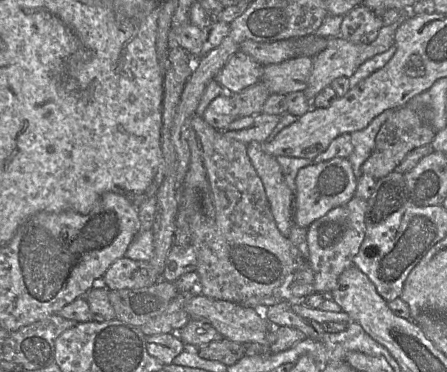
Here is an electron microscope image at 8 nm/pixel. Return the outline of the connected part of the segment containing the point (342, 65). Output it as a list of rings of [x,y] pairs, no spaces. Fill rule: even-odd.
[[[397,20],[393,24],[382,26],[376,39],[369,44],[353,43],[341,37],[328,39],[328,46],[312,58],[313,65],[308,86],[303,91],[306,98],[311,102],[315,96],[324,88],[329,86],[333,80],[339,77],[349,78],[365,61],[394,46],[395,32],[402,21],[403,20]]]

